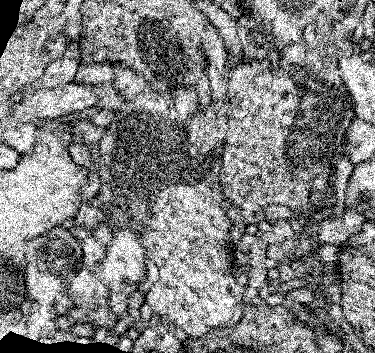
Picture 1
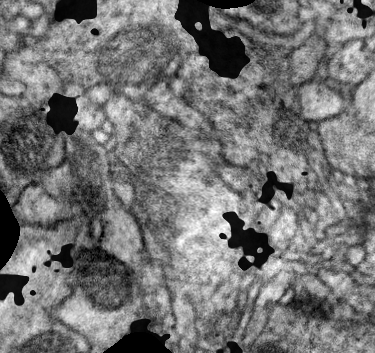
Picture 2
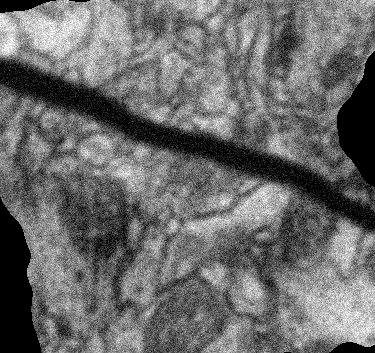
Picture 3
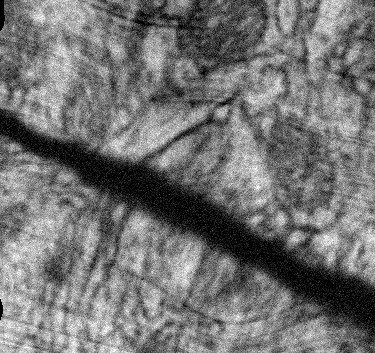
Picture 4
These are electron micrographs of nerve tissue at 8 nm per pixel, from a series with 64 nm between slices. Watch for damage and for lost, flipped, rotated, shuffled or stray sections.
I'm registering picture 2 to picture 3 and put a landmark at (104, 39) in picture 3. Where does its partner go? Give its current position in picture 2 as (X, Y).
(358, 143)

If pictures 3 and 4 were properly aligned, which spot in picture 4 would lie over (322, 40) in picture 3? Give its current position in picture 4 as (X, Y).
(28, 260)

